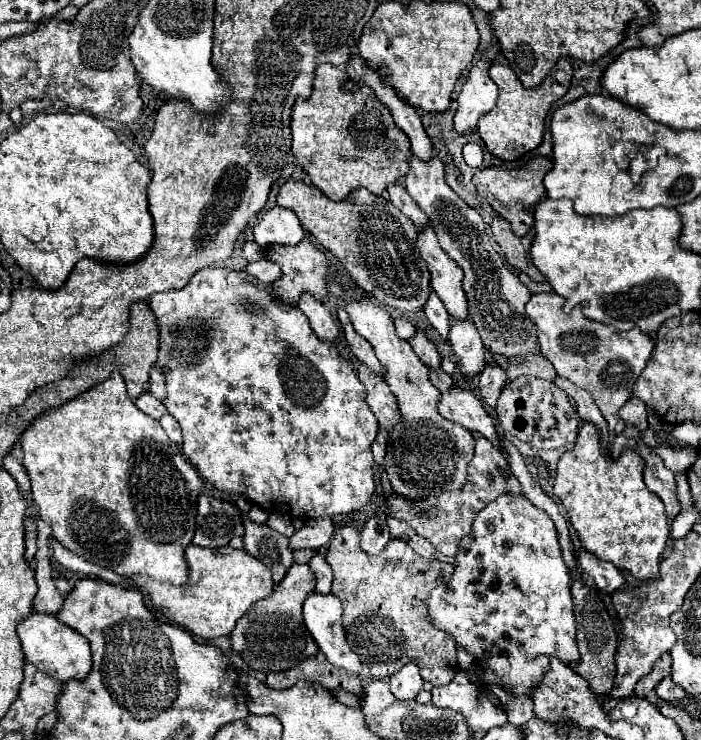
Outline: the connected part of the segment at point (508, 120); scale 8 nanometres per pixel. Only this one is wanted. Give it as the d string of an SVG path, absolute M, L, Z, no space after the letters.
M560 59L552 71L552 77L548 77L536 89L524 89L514 71L508 65L500 63L494 63L490 67L490 79L498 85L500 93L496 107L490 113L486 113L486 117L478 119L478 133L488 153L492 153L502 161L516 161L542 143L546 115L552 109L552 105L566 95L572 81L572 65L568 59Z

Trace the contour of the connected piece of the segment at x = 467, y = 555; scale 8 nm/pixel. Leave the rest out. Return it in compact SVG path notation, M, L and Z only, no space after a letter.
M500 495L476 515L472 533L460 541L454 559L450 581L434 589L426 599L428 619L436 629L448 633L458 647L492 669L502 679L504 689L516 695L532 695L534 687L550 669L550 657L558 657L566 665L580 661L570 593L572 577L562 559L554 521L542 509L536 509L526 497Z

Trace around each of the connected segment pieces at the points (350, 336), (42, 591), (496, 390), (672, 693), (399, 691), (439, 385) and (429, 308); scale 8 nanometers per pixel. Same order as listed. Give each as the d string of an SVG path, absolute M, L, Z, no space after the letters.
M342 307L338 309L338 321L340 321L342 329L344 329L344 337L346 337L348 345L350 345L350 349L352 349L354 357L356 357L360 363L364 363L370 371L374 371L376 375L384 377L384 375L386 375L384 365L378 361L378 357L376 357L376 353L374 353L372 345L370 345L364 337L356 335L356 331L354 331L354 327L352 327L350 319L348 319L348 313L346 313Z
M50 547L36 553L36 583L38 583L38 593L34 597L34 611L42 613L54 613L58 611L58 605L62 605L62 595L54 587L52 573L50 573Z
M486 365L486 369L482 371L482 375L478 377L478 389L482 395L482 401L494 409L496 401L502 393L502 385L506 385L506 373L502 367L498 365Z
M668 675L668 677L664 677L664 681L660 681L660 685L656 687L656 695L658 695L660 699L668 701L668 703L674 703L674 701L678 701L678 699L684 697L684 689L678 687L678 685L674 685L672 677Z
M410 663L406 667L402 667L398 673L394 673L390 677L390 689L398 699L414 699L418 695L418 691L422 689L424 681L420 677L418 665Z
M430 369L430 381L442 393L448 393L452 389L452 385L454 385L454 379L450 375L446 375L442 369Z
M436 293L430 295L428 305L424 307L424 313L426 313L428 321L432 323L432 327L440 333L442 341L448 341L448 331L450 331L448 313L446 313L446 307L442 305L442 301L438 301L438 295L436 295Z

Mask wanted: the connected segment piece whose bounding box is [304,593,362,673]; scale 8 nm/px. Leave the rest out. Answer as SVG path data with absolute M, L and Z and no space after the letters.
M308 595L304 603L304 623L326 659L340 669L360 673L360 657L350 649L342 627L342 603L334 595Z

